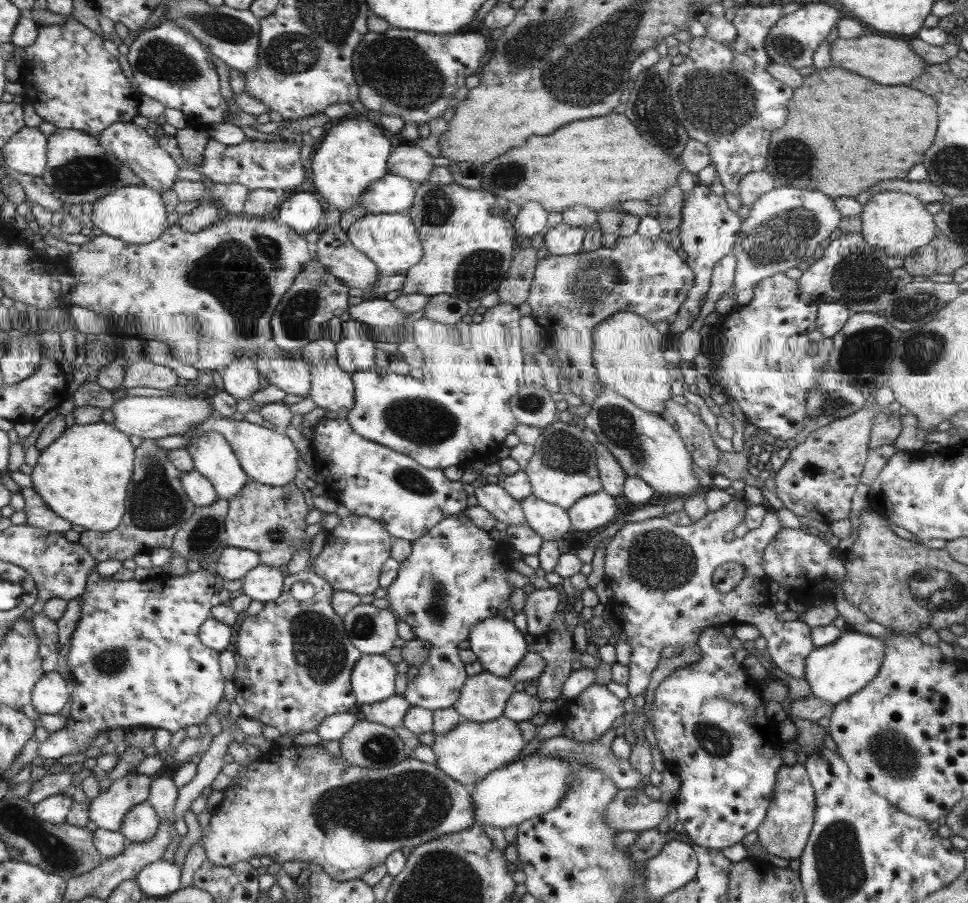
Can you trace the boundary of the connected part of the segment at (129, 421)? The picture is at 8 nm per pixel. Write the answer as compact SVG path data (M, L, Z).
M119 396L111 408L114 414L114 426L127 436L155 440L166 436L182 435L183 433L203 424L204 420L214 414L209 401L190 397L179 400L171 396Z

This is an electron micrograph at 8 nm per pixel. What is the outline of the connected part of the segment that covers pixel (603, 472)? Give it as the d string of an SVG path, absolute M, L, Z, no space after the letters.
M597 441L595 444L597 452L598 476L601 478L602 490L609 496L615 497L622 494L622 484L626 474L613 458L613 455Z

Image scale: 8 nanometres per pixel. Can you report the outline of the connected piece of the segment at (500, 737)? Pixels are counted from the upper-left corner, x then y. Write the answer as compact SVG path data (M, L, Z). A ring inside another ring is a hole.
M501 715L498 719L482 723L461 720L445 734L435 733L430 748L435 755L435 767L459 781L459 784L471 786L487 774L518 761L518 755L525 745L516 723Z

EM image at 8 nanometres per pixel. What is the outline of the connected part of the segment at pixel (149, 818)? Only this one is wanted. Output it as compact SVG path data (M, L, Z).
M145 800L136 804L126 814L123 828L120 830L129 842L145 843L155 836L161 817L154 811L154 808Z

